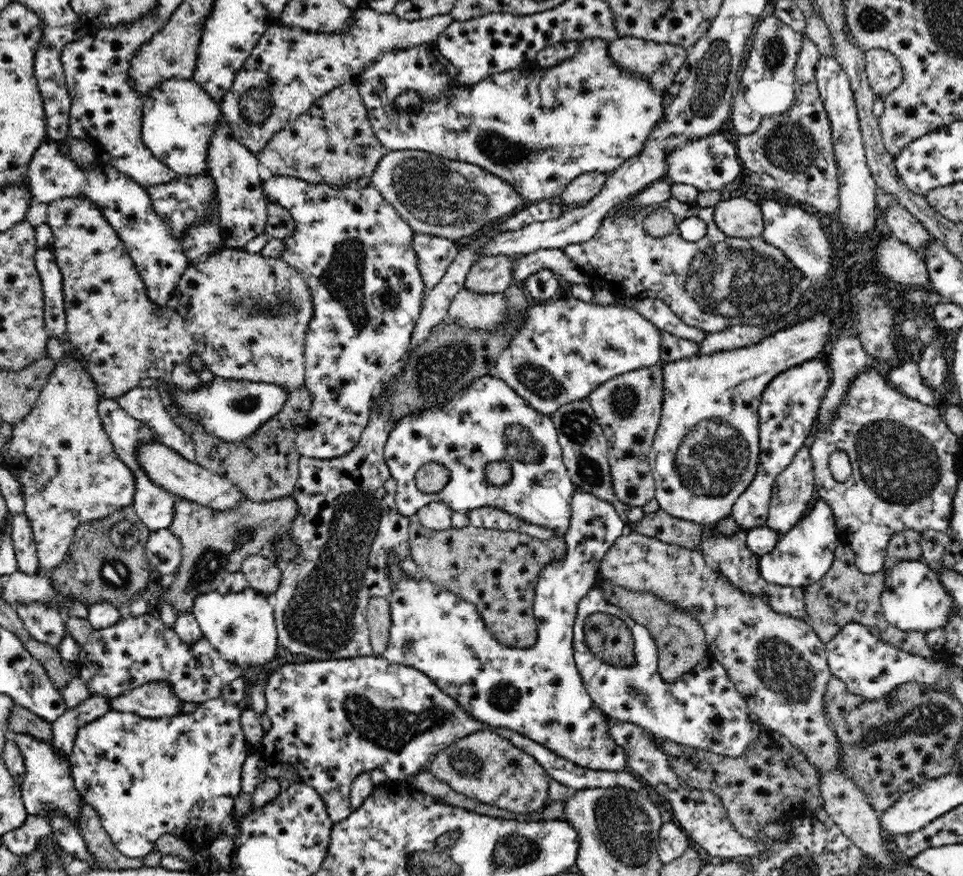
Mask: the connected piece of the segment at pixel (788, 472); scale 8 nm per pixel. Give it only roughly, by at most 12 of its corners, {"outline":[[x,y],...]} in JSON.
{"outline":[[808,443],[778,474],[767,525],[780,535],[798,524],[814,498]]}

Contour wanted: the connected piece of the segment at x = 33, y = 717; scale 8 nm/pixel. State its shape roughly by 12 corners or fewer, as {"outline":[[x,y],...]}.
{"outline":[[18,704],[10,712],[8,728],[42,742],[53,739],[51,722]]}

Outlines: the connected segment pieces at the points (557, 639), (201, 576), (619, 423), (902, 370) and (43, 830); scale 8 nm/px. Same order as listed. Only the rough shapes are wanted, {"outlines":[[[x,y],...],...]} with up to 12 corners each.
{"outlines":[[[573,494],[528,648],[391,566],[382,656],[485,728],[586,769],[628,755],[574,660],[578,604],[626,523]],[[292,496],[222,511],[177,497],[177,617],[294,518]],[[663,364],[587,396],[608,439],[612,493],[655,498],[648,453],[661,419]],[[917,363],[888,370],[888,382],[925,405],[935,390],[921,379]],[[28,815],[24,824],[2,834],[17,855],[32,853],[52,835],[50,823]]]}

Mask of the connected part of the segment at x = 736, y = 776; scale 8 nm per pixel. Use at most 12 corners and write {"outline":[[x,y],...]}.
{"outline":[[770,728],[736,758],[644,731],[742,837],[823,804],[818,767]]}

